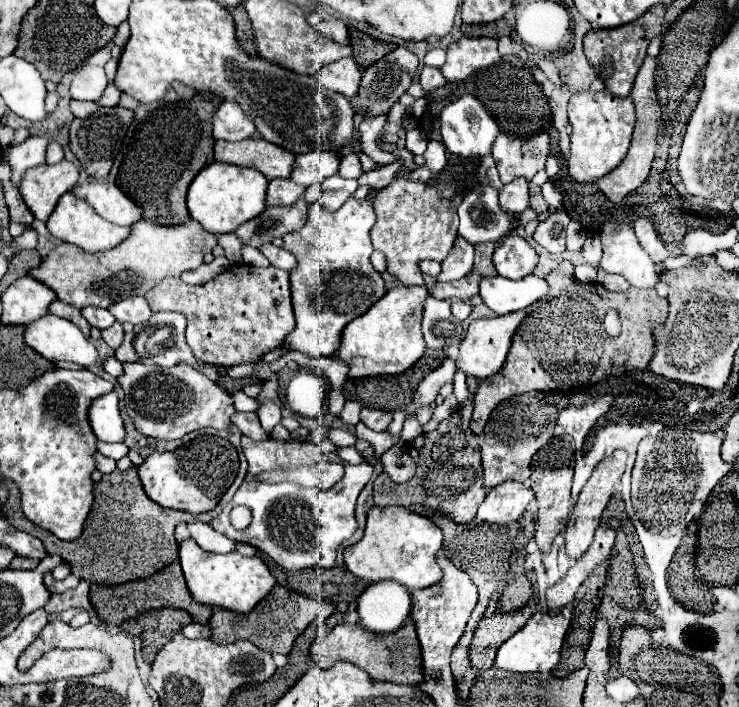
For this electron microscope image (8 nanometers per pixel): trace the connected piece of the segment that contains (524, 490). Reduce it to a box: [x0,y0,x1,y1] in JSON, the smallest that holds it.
[478,482,534,524]

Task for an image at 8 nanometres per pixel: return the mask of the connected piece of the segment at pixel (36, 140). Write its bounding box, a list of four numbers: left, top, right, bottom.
[6,136,48,188]

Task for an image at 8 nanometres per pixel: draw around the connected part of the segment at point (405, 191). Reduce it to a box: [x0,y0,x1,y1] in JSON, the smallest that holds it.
[368,168,470,286]

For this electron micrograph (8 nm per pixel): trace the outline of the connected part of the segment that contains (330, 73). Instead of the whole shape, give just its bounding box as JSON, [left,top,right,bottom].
[316,56,360,98]

